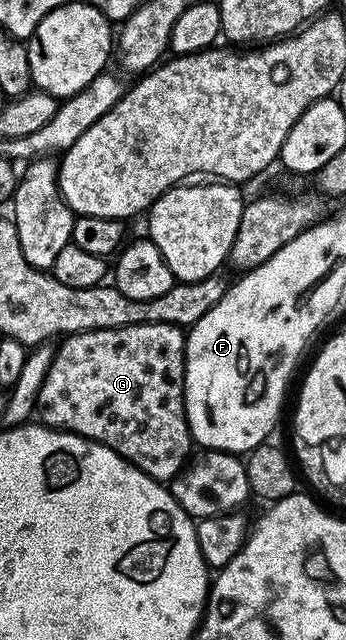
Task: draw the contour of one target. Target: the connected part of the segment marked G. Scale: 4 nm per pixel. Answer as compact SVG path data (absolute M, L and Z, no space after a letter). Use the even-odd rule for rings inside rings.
M136 324L115 330L85 330L79 334L63 337L57 343L54 359L48 368L48 376L44 376L44 384L38 397L37 417L41 425L50 426L54 430L67 430L70 434L78 434L81 438L90 438L94 442L112 448L121 457L126 458L136 468L140 468L150 478L163 484L169 483L187 465L191 457L190 425L186 419L186 401L184 400L184 372L186 371L186 334L183 327L172 324Z

